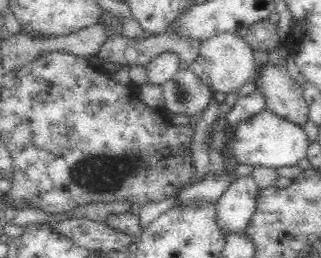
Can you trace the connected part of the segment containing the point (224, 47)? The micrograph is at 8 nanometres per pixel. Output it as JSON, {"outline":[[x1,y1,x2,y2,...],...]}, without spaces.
{"outline":[[229,32,217,34,200,43,198,62,209,75,211,84,217,93,229,94,237,92,245,82,253,80,257,65,254,49,245,42,244,38]]}

